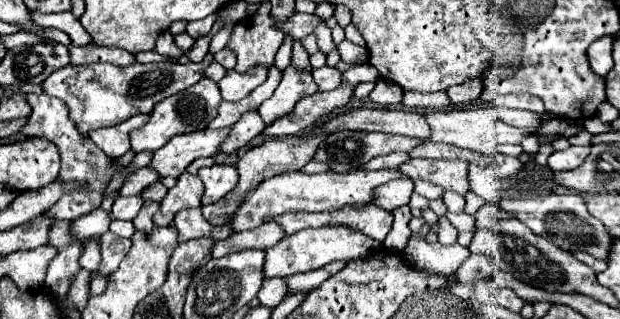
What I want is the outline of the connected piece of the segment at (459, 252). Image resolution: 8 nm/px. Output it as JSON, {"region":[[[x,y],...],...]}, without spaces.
{"region":[[[413,217],[409,222],[412,236],[408,240],[408,246],[404,248],[404,256],[410,260],[414,268],[424,268],[434,274],[442,276],[454,276],[458,266],[470,256],[470,250],[452,244],[452,246],[442,246],[442,244],[428,244],[424,238],[416,238],[416,232],[421,229],[425,221],[423,218]]]}

